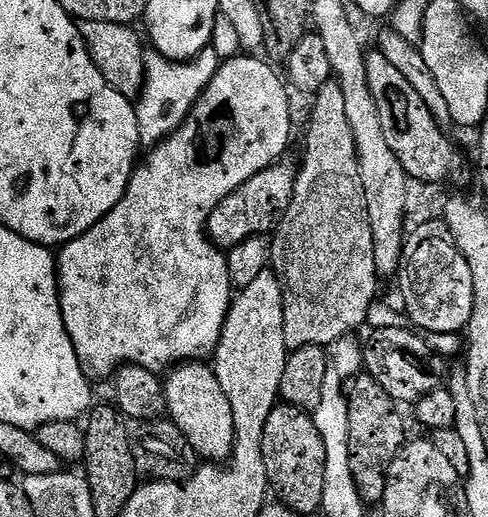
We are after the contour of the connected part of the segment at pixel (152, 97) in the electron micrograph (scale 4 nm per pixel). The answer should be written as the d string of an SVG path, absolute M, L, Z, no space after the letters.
M215 50L202 51L196 59L186 61L152 62L147 70L147 82L141 92L141 100L137 110L139 113L139 135L144 144L158 145L191 115L195 103L205 93L207 86L218 73L221 60Z

